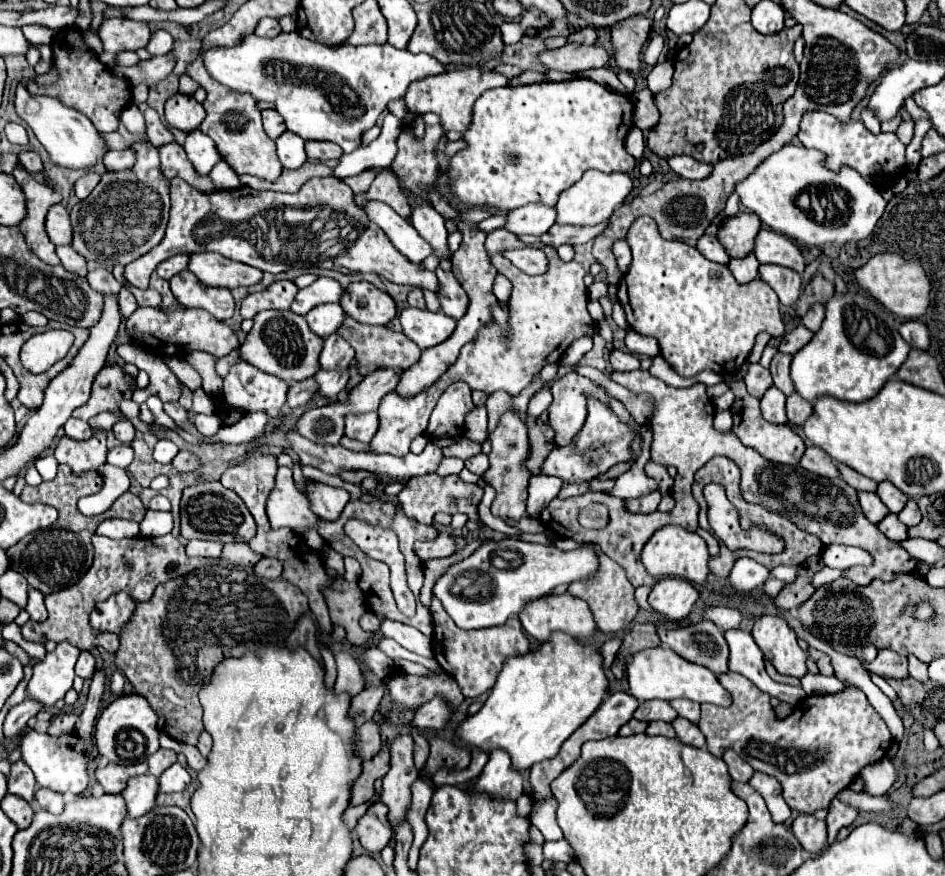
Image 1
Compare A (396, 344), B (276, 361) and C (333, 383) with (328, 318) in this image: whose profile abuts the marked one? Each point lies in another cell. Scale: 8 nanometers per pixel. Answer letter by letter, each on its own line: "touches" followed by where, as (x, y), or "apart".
A: touches (341, 324)
B: touches (312, 329)
C: apart

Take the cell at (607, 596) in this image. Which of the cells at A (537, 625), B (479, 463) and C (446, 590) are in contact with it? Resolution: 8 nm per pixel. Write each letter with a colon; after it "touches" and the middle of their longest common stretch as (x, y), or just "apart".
A: touches (588, 606)
B: apart
C: touches (593, 574)

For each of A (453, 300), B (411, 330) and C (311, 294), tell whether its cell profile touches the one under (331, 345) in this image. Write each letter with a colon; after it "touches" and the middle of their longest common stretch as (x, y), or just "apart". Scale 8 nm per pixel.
A: apart
B: apart
C: apart

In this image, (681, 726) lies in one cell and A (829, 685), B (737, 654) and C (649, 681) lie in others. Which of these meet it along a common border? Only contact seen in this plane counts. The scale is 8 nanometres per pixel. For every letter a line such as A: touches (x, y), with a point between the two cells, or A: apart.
A: apart
B: apart
C: apart

